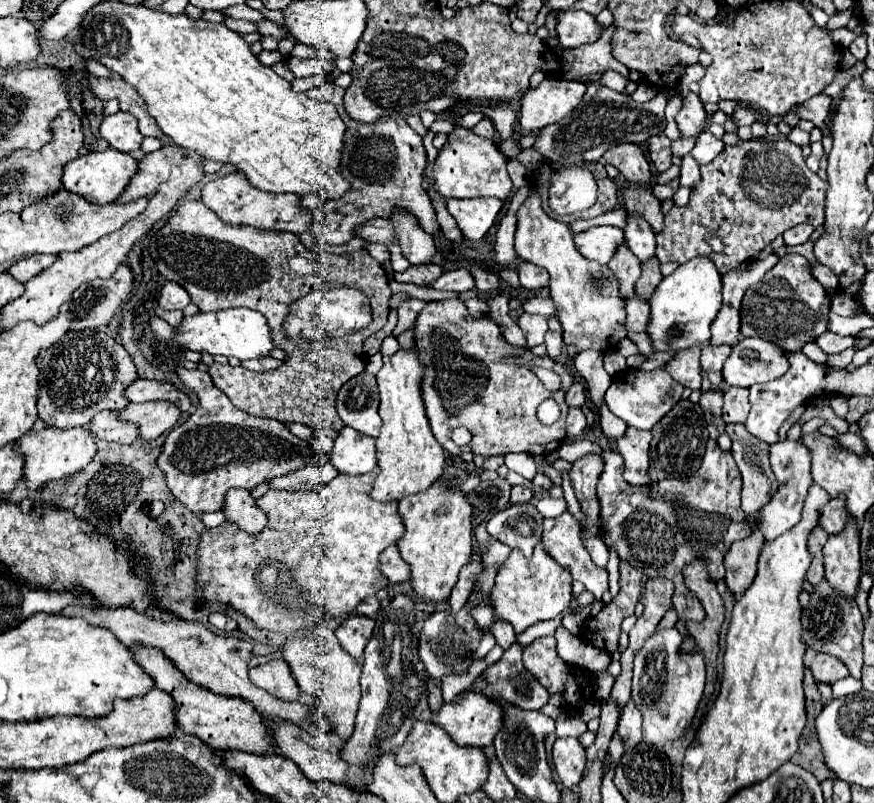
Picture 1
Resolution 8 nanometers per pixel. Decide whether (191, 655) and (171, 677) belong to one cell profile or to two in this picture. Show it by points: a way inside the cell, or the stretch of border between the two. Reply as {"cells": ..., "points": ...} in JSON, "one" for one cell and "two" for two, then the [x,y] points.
{"cells":"two","points":[[131,648],[135,644],[160,648],[164,655],[170,661],[173,661],[176,667],[193,680],[194,683],[218,695],[227,695],[228,697]]}

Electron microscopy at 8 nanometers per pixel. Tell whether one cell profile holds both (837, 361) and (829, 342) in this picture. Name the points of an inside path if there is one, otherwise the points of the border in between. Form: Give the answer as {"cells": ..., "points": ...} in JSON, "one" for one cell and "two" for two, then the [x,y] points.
{"cells":"two","points":[[828,355],[838,354],[850,347],[853,347]]}

